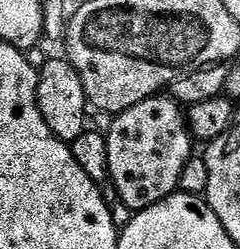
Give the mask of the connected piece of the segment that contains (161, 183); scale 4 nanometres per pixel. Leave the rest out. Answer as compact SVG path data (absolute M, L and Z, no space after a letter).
M159 94L117 113L111 120L114 121L106 136L106 164L123 206L131 213L142 212L179 191L180 174L192 159L192 133L183 105L169 95Z

